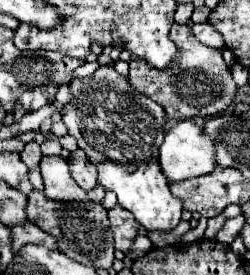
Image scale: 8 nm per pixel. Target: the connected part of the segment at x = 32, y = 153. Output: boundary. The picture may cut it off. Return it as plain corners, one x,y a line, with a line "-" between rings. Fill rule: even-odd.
28,142
26,148
20,152
20,158
26,166
36,168
38,160
42,160
42,152
40,152
40,144
38,142

